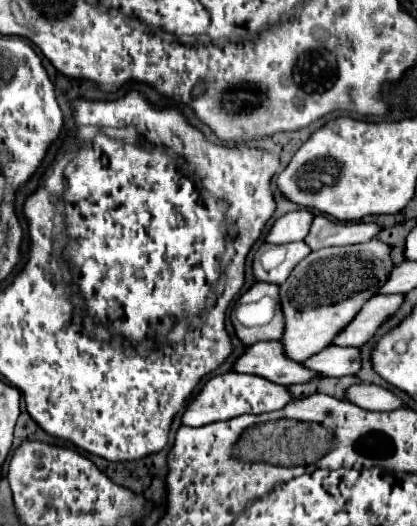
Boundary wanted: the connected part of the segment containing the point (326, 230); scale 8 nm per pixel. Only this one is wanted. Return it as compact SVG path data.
M316 215L304 243L312 251L334 245L358 245L370 241L378 231L380 225L376 223L336 223L336 219Z

